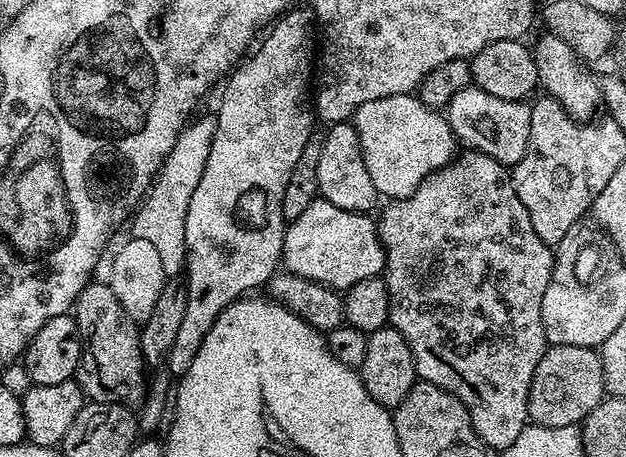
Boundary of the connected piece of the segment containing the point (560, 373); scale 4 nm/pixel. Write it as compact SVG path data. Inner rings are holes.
M547 345L532 376L528 392L529 421L548 428L577 427L601 404L606 394L602 359L597 349L588 346Z

